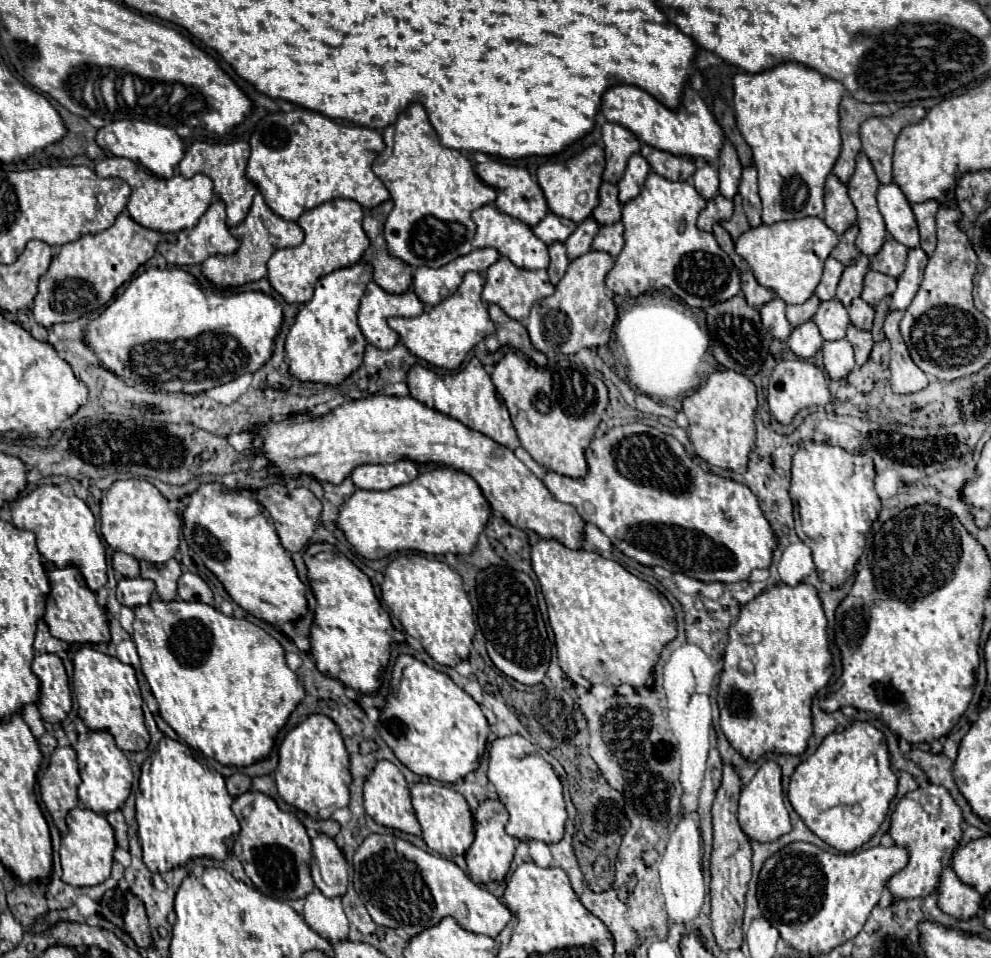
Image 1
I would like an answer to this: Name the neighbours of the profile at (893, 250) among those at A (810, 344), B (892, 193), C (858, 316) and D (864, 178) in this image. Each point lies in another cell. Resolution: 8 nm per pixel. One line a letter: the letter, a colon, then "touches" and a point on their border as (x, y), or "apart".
A: apart
B: touches (899, 241)
C: apart
D: touches (880, 248)

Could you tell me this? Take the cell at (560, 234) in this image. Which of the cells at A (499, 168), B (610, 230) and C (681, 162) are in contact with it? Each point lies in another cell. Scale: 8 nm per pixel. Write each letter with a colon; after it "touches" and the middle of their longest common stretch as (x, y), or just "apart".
A: touches (540, 220)
B: apart
C: apart

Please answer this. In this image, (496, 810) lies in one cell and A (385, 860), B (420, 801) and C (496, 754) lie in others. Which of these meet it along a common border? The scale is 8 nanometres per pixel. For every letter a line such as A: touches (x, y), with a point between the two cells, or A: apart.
A: touches (474, 880)
B: touches (474, 835)
C: touches (507, 820)

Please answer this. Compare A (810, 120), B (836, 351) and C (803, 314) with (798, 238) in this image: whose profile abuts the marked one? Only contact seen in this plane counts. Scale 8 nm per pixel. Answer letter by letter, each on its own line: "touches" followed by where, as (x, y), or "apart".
A: touches (792, 219)
B: apart
C: touches (800, 303)

